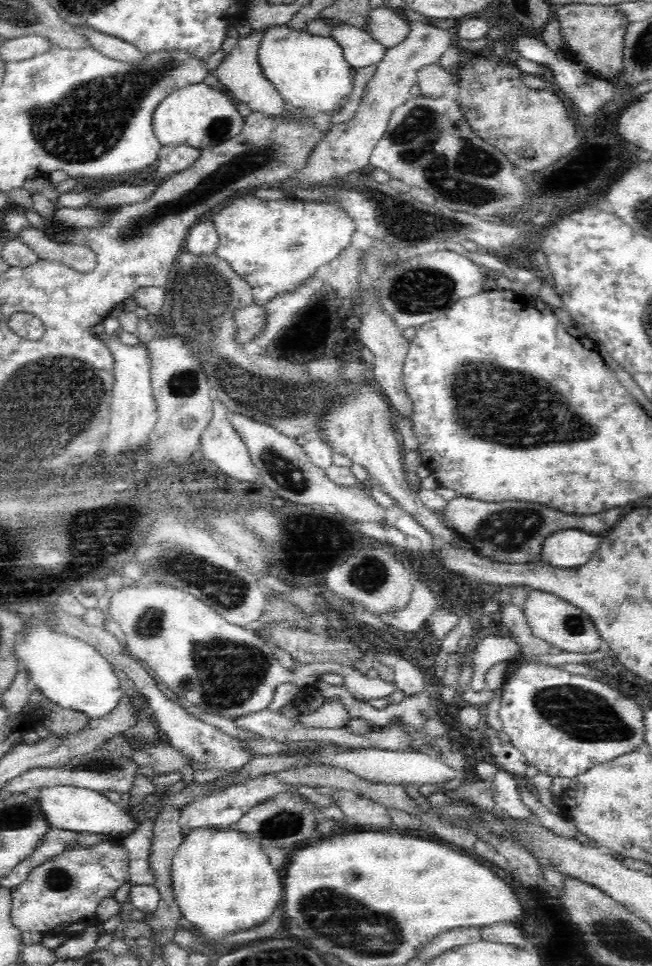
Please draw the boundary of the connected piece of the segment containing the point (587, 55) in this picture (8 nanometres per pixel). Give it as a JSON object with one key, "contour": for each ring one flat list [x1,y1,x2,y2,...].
{"contour":[[560,4,552,6,553,18,560,23,566,52,573,60,580,62,594,75,605,80,619,80,624,68,624,36,629,24,626,17,609,5]]}

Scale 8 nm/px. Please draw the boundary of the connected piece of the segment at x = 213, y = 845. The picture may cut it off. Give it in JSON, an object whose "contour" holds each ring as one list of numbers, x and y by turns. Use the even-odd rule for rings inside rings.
{"contour":[[236,826,227,829,202,827,187,834,180,843,170,866,174,898,182,916,200,930,206,940,212,942,213,938,222,938,234,932,254,928,278,908,284,893,283,879,262,849,260,843,238,831]]}

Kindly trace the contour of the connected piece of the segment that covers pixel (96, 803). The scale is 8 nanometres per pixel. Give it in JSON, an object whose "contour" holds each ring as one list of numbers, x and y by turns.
{"contour":[[52,786,40,789,38,792,38,802,41,811,52,826,58,826,64,830,88,833,104,833,108,838,119,840,125,838,132,832,138,823,131,816,129,808,112,803,107,797,94,789,88,790,81,787,72,786]]}

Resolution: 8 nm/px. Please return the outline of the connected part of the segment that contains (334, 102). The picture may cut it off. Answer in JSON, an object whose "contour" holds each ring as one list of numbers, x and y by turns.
{"contour":[[286,25,270,28,260,44,259,63,264,75,287,102,289,107,300,108,308,113,333,112,337,114,346,106,354,88,350,70,354,69,346,61,343,49,331,36,313,36,306,31,295,31]]}

